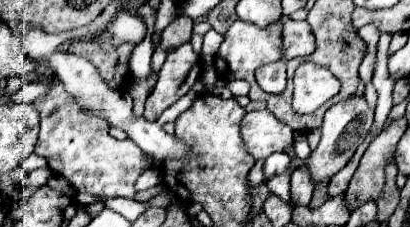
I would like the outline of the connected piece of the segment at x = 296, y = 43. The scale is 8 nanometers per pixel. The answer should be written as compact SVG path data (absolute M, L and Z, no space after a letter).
M283 17L281 23L283 23L283 53L285 53L285 57L311 55L317 45L315 45L313 31L309 29L309 23L293 21L289 17Z

